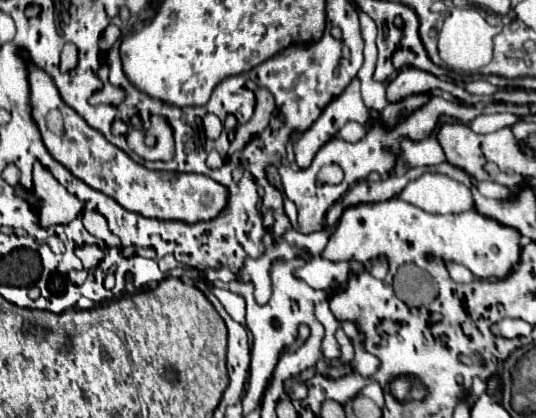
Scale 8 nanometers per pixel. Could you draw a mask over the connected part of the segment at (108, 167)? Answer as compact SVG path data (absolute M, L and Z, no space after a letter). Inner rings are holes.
M21 49L21 59L27 67L27 79L31 89L31 117L39 127L41 139L47 151L65 165L77 179L89 187L113 197L121 207L143 215L147 219L159 221L183 221L195 225L199 221L211 221L227 207L229 189L215 179L199 173L171 173L171 171L149 171L147 167L135 163L125 151L111 145L99 131L91 129L83 117L79 117L71 107L63 107L63 99L53 83L53 79L39 69L29 55ZM51 109L59 109L63 115L63 133L55 135L47 129L45 117Z

